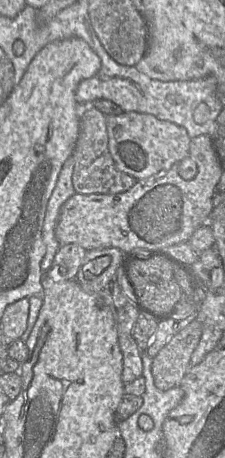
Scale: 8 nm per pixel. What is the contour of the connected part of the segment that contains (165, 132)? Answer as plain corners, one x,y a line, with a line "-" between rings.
122,112
107,115
106,127
108,149
116,167
137,181
159,176
189,155
191,138
186,129
151,114

